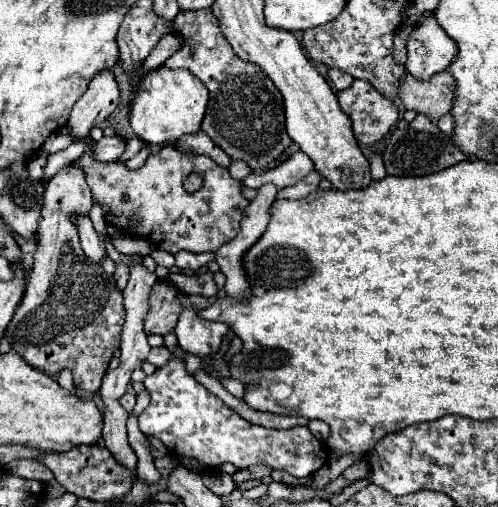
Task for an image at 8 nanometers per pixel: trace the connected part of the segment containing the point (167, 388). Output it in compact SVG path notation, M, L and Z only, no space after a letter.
M174 355L166 365L158 367L152 375L146 375L144 387L150 391L152 401L138 417L140 429L144 435L160 439L170 453L194 457L208 467L232 463L238 469L246 469L262 463L270 469L288 471L294 477L308 477L328 461L326 445L318 441L308 427L268 429L242 419L186 371L184 355Z

